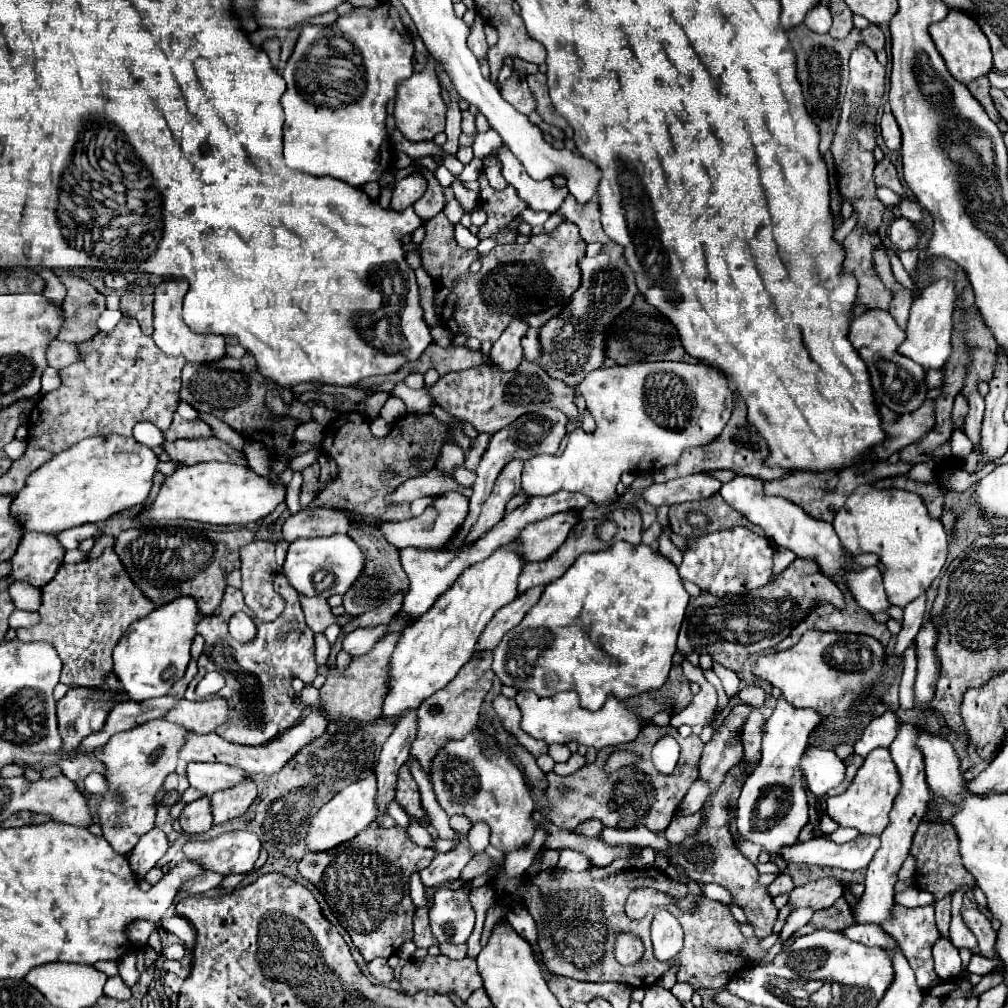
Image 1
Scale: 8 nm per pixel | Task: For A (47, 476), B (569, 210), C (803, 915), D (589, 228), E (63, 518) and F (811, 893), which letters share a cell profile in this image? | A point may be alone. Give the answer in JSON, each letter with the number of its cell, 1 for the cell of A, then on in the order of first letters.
{"A":1,"B":2,"C":3,"D":2,"E":1,"F":4}

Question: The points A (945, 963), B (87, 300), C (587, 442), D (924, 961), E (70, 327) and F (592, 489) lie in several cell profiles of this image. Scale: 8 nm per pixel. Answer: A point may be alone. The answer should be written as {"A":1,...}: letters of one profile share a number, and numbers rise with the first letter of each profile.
{"A":1,"B":2,"C":3,"D":4,"E":2,"F":3}

